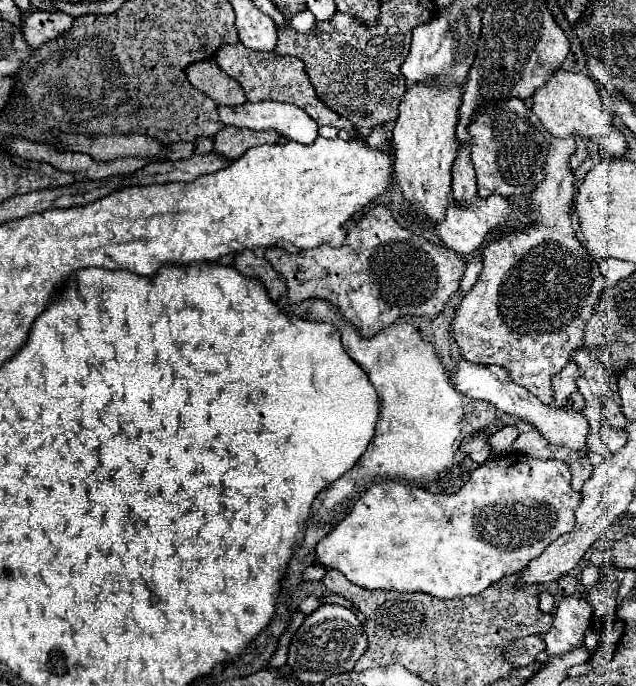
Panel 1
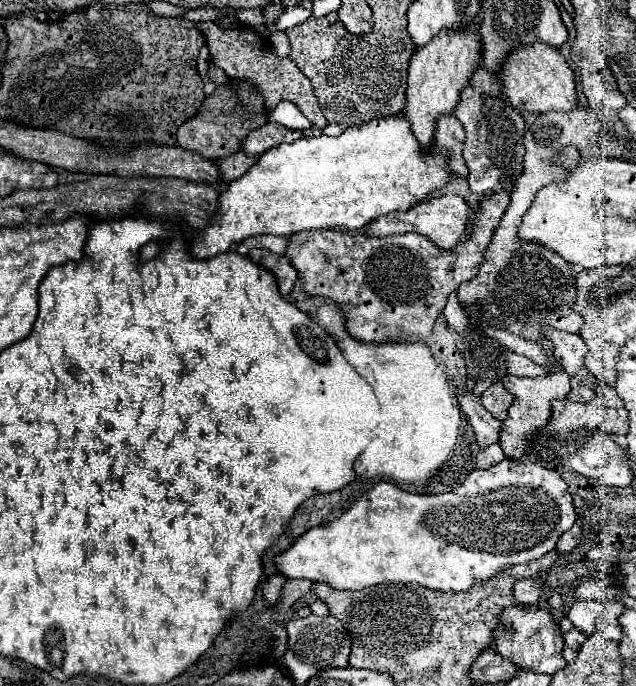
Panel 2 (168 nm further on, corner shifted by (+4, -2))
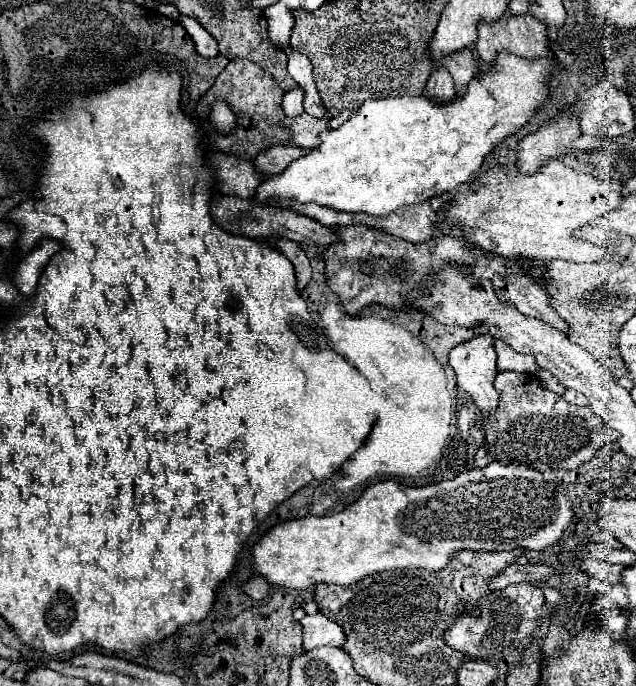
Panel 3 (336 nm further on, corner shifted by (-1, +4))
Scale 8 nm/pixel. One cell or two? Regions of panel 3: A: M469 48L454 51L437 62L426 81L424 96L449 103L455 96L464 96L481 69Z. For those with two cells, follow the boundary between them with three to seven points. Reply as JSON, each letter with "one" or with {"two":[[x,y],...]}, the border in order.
{"A":{"two":[[436,64],[442,65],[452,77],[457,95]]}}

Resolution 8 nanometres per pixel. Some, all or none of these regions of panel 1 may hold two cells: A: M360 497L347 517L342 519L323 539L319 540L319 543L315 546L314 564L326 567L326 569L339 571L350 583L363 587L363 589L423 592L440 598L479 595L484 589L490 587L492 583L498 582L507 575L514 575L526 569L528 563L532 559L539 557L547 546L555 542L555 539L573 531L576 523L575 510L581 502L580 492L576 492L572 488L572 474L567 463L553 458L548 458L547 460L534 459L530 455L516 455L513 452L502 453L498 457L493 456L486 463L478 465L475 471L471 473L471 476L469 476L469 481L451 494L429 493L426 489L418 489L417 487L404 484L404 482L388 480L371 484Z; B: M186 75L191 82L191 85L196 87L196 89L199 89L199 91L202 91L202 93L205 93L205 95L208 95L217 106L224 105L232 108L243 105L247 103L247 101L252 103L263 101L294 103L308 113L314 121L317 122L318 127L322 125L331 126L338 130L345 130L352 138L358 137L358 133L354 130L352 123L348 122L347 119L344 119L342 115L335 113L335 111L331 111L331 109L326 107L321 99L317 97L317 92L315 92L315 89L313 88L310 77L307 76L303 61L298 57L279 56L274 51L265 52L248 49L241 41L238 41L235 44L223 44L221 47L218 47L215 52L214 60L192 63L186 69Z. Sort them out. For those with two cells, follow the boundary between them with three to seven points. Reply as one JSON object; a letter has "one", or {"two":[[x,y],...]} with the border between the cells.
{"A":"one","B":{"two":[[214,59],[240,85],[247,100]]}}

